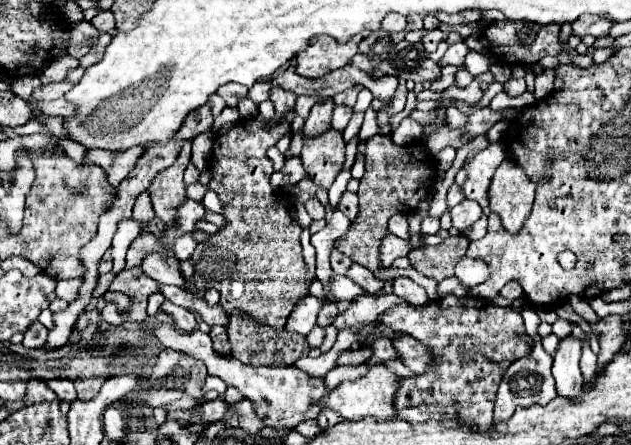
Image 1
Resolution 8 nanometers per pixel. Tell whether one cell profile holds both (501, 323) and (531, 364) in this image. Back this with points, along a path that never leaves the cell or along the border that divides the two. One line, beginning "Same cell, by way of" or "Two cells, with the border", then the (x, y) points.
Two cells, with the border (492, 421), (494, 403), (500, 381), (505, 373), (504, 369), (512, 365), (514, 361), (529, 355), (532, 346)

